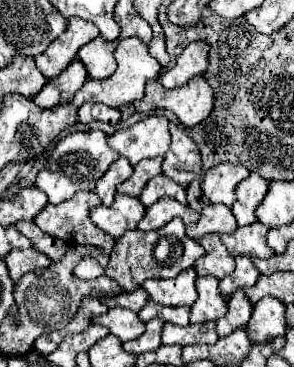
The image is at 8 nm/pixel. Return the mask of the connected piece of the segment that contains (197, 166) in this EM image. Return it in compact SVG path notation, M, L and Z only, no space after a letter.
M170 123L170 135L172 135L172 145L164 155L162 173L172 181L180 183L182 187L188 187L194 179L202 177L200 151L196 143L176 123Z

